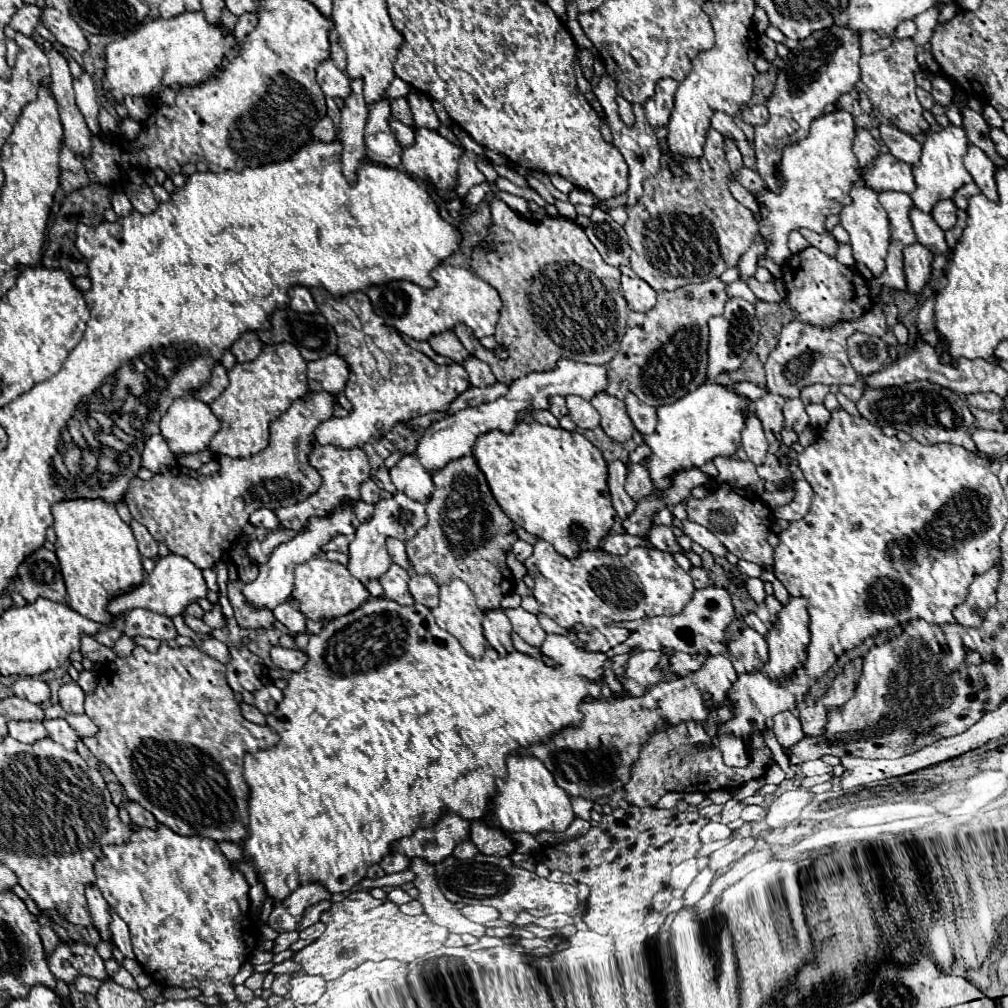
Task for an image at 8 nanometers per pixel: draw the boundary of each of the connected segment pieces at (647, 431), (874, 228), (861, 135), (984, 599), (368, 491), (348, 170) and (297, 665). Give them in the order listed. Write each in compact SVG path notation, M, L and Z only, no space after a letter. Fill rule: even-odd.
M627 395L625 405L627 405L627 411L631 415L635 429L641 435L651 435L655 431L655 425L657 425L657 409L639 401L637 395Z
M853 187L851 199L853 203L843 207L839 213L841 225L851 237L851 249L853 249L855 261L865 265L877 277L885 269L885 257L887 257L887 247L889 247L889 217L885 209L881 207L881 203L877 201L877 193L869 187Z
M859 129L857 137L855 137L853 153L859 159L859 165L867 167L879 155L879 143L871 137L871 133L867 129Z
M995 565L995 567L991 567L991 571L979 575L973 581L965 605L955 607L955 621L959 625L981 627L983 615L987 613L987 609L997 603L995 589L999 585L999 577L1001 577L1001 565Z
M367 479L360 488L361 500L365 501L365 503L369 503L369 505L375 505L379 499L381 499L381 495L379 495L379 487L371 481L371 479Z
M353 79L351 81L353 95L345 99L345 107L341 109L341 123L339 123L339 135L337 141L343 145L341 151L341 163L343 163L343 175L349 183L355 183L357 169L365 157L365 143L363 143L363 129L367 123L369 107L363 99L363 81Z
M277 645L271 649L271 661L285 671L301 671L307 663L307 655L299 649L283 649Z

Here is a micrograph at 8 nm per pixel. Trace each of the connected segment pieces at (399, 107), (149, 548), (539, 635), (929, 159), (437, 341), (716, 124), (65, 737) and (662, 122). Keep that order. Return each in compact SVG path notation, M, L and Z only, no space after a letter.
M405 97L391 101L391 117L401 121L401 123L407 123L409 127L413 127L413 115L411 115L411 109L409 109L409 103L407 103Z
M131 521L131 529L133 529L133 535L135 535L135 539L137 539L139 553L141 553L143 557L155 559L155 557L157 557L157 541L149 535L149 531L147 531L143 525L139 525L139 523L135 523L135 521Z
M517 607L517 609L505 609L505 615L509 617L511 625L513 625L513 631L523 639L527 641L529 645L541 645L543 639L545 639L545 631L541 629L539 621L535 615L527 613L523 607Z
M949 125L937 133L929 133L925 143L923 143L923 155L921 155L921 163L917 167L913 167L913 175L917 181L917 189L911 193L911 199L915 203L917 209L921 209L923 213L931 213L935 203L941 199L951 199L953 193L971 183L973 177L969 175L969 171L963 165L963 157L967 153L967 137L965 131L961 127Z
M453 331L439 333L439 335L435 335L429 343L431 343L431 347L433 347L439 355L445 355L445 357L453 359L455 363L463 363L463 361L469 357L467 349L461 345L461 341L455 337Z
M715 113L715 115L713 115L713 119L711 119L711 127L713 127L715 131L723 133L725 137L733 139L733 141L745 139L743 131L741 131L741 129L735 125L733 117L729 117L729 115L725 115L725 113Z
M45 719L43 725L47 729L47 735L53 741L61 743L69 751L75 751L75 743L79 741L79 735L77 735L75 729L69 727L69 723L65 719Z
M661 79L655 87L655 95L645 101L643 107L645 107L645 115L651 127L665 127L669 123L677 85L679 83L673 79Z

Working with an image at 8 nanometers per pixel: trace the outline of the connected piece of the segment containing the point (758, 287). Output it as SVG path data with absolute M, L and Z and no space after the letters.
M749 277L749 279L747 279L747 285L749 285L749 289L751 289L761 301L769 301L769 303L771 303L771 301L781 301L781 297L779 297L773 281L771 281L771 283L759 283L755 277Z

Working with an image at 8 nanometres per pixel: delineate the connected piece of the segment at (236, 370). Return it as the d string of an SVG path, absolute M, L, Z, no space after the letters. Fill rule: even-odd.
M291 343L265 345L255 361L235 363L235 367L229 371L229 387L209 405L213 415L221 421L221 429L215 433L209 445L211 453L243 459L263 451L269 443L269 423L285 413L295 399L309 393L305 365L307 361Z

